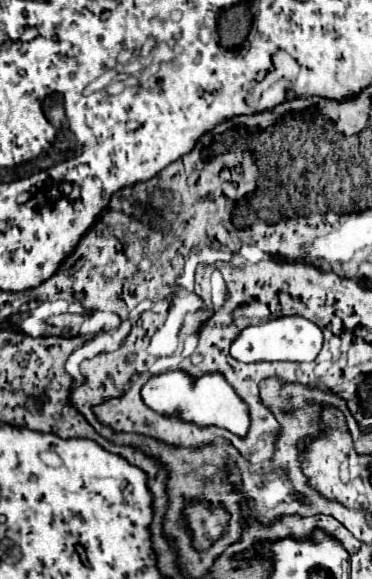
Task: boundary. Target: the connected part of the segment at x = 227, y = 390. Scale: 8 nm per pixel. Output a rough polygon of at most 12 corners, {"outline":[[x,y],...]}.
{"outline":[[221,373],[151,377],[141,399],[163,417],[247,437],[247,403]]}

